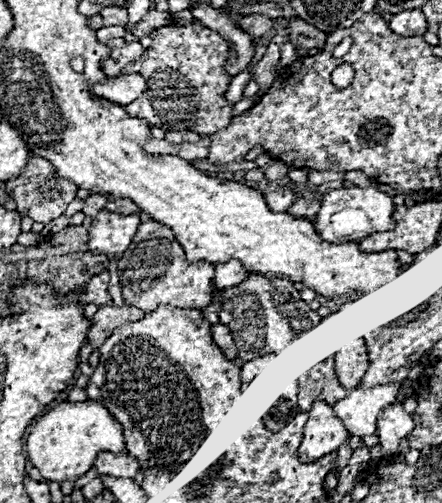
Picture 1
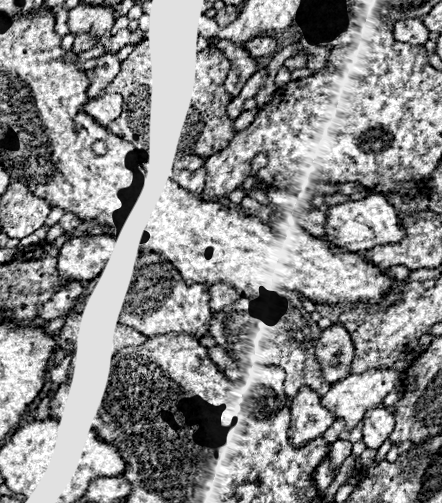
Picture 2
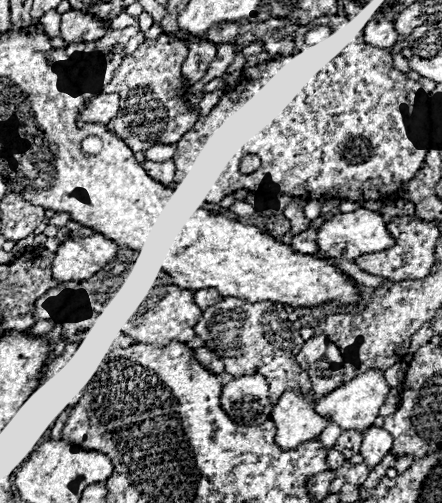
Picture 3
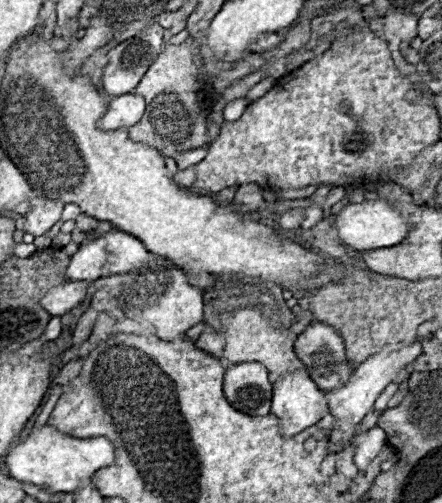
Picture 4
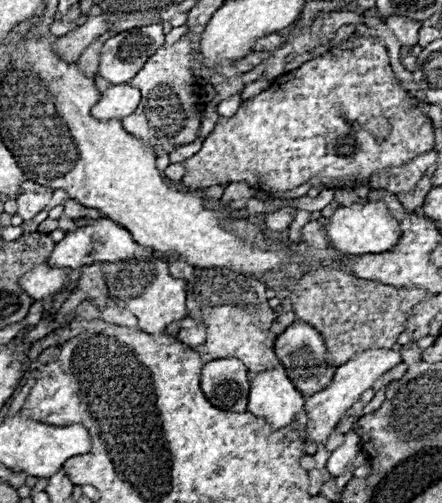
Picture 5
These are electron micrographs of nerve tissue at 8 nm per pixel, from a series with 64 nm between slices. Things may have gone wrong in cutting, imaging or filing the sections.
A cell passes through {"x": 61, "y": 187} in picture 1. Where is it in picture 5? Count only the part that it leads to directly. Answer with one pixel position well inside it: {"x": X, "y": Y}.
{"x": 32, "y": 204}

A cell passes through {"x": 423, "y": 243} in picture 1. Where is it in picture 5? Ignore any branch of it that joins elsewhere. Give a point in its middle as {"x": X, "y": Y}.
{"x": 409, "y": 266}

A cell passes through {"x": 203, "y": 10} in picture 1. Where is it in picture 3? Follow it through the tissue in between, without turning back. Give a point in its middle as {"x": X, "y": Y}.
{"x": 200, "y": 56}

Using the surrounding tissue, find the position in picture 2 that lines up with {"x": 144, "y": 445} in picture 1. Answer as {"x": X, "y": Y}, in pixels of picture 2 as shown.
{"x": 140, "y": 464}

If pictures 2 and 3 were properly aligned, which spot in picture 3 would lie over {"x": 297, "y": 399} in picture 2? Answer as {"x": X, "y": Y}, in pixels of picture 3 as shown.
{"x": 280, "y": 410}

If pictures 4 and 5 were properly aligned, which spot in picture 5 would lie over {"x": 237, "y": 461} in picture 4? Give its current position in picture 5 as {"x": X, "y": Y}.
{"x": 210, "y": 457}

